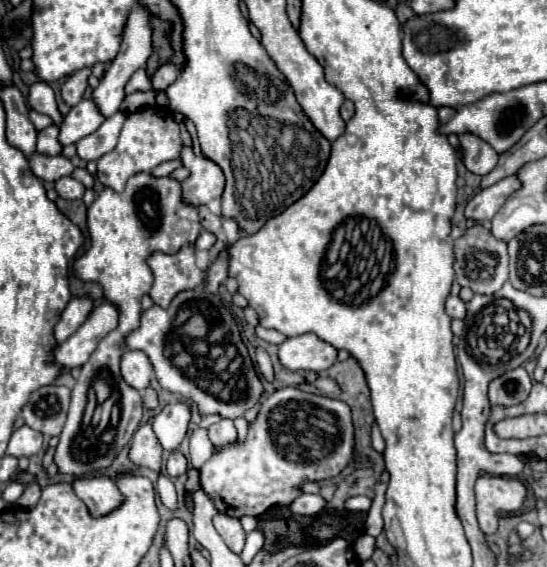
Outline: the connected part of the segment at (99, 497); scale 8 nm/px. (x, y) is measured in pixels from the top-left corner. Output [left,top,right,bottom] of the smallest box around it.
[73,476,125,518]

